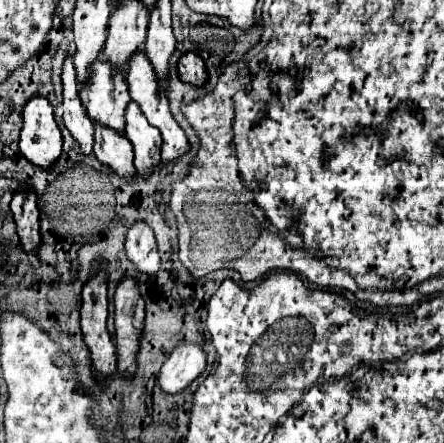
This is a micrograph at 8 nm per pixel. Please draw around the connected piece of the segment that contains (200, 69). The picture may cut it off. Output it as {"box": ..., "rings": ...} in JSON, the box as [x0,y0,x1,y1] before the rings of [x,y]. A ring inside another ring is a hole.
{"box":[177,53,207,85],"rings":[[[183,53],[183,57],[177,63],[177,71],[181,81],[193,83],[193,85],[203,85],[207,79],[205,63],[201,57],[197,57],[197,53]]]}

